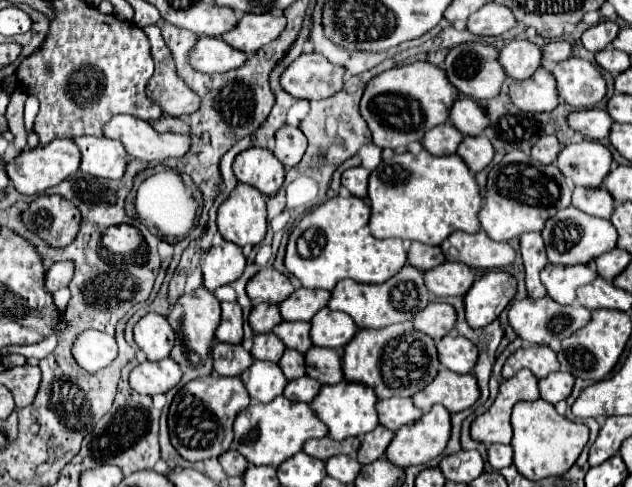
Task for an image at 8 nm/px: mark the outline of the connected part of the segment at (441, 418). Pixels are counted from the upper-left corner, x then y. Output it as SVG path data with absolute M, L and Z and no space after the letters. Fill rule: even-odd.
M433 406L417 422L401 426L385 450L385 458L399 466L425 464L439 456L451 434L451 414L443 406Z

